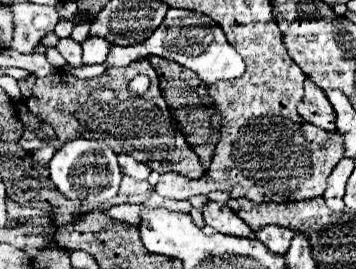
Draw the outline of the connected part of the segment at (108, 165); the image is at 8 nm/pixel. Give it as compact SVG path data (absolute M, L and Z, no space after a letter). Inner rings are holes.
M71 139L63 143L61 149L53 155L49 161L49 173L55 183L55 187L69 199L81 199L81 201L93 201L103 203L117 195L119 181L121 181L121 169L117 163L117 155L113 149L101 141L101 139Z

